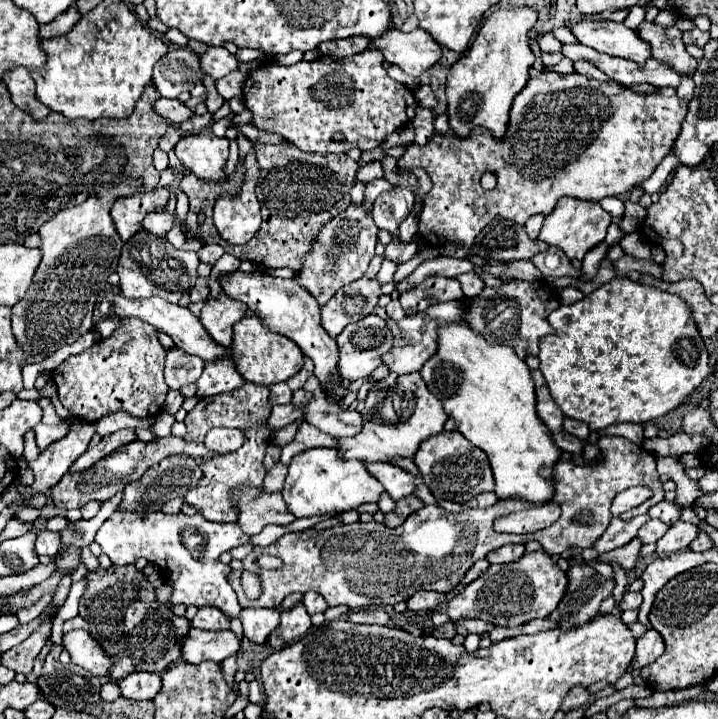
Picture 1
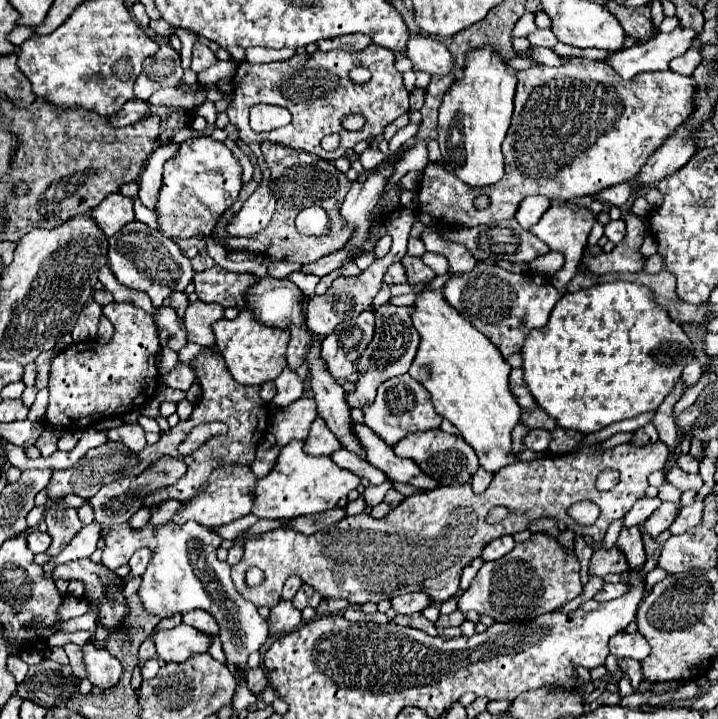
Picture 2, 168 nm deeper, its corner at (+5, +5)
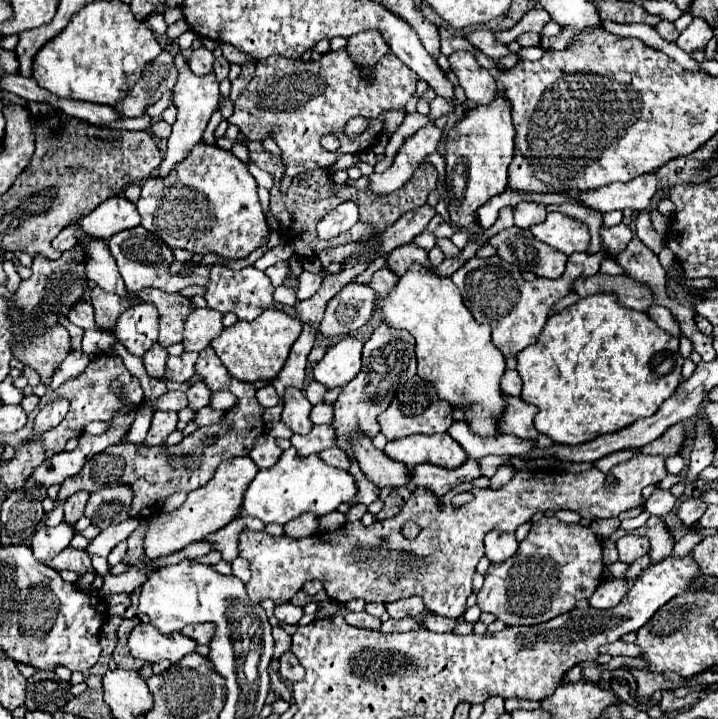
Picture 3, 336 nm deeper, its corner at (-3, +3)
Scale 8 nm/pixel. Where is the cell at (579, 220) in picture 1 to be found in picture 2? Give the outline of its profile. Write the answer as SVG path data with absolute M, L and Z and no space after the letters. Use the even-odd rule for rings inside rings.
M552 204L548 212L544 212L544 216L540 218L538 224L534 224L530 228L532 234L536 234L542 242L546 242L550 246L550 250L556 250L556 252L562 252L564 258L566 258L566 264L564 268L557 271L551 278L551 282L562 294L566 294L566 284L572 276L576 275L576 268L580 264L580 258L584 254L584 248L586 248L586 240L588 240L588 234L594 226L596 218L594 214L588 210L588 208L580 208L576 204Z

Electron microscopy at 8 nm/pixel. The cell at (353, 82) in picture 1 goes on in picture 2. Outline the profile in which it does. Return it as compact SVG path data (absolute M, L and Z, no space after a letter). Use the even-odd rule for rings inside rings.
M370 44L366 50L356 52L356 54L350 54L344 50L336 50L336 52L318 50L314 54L296 54L294 58L286 62L272 62L272 64L242 62L238 64L238 72L234 76L234 100L226 112L230 116L230 124L234 124L240 130L240 140L244 140L256 154L258 165L262 170L262 184L244 202L242 210L234 216L232 224L228 226L228 232L232 236L250 236L262 230L270 222L274 208L276 208L276 197L273 196L269 186L271 172L261 151L262 142L270 140L280 146L304 150L318 158L334 162L336 158L344 156L346 150L354 148L360 140L382 134L390 122L394 122L398 116L408 112L408 90L404 88L402 74L396 70L394 62L396 62L394 52L384 50L382 46ZM358 64L366 66L372 72L372 80L366 82L364 86L356 86L348 78L348 72ZM254 104L284 106L290 110L292 122L284 128L278 128L276 132L256 134L248 126L248 112ZM346 114L362 114L366 118L364 128L358 132L346 132L340 126L340 120ZM328 134L340 136L340 146L336 152L324 152L320 148L320 140Z

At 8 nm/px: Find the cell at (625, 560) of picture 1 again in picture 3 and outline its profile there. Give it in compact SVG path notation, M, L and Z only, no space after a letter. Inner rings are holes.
M650 516L648 522L646 522L642 528L636 528L636 530L622 530L622 528L620 528L612 538L616 540L616 538L620 538L620 536L626 536L628 532L632 532L632 534L636 534L636 536L648 538L648 542L650 542L650 552L648 552L648 556L650 556L650 562L652 562L652 564L656 564L656 562L668 558L670 552L672 552L672 548L674 548L674 540L672 540L672 536L668 534L668 530L666 530L662 518L658 518L658 516Z

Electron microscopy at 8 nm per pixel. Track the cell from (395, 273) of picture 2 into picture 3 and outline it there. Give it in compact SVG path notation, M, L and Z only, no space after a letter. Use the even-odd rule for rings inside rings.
M382 268L382 270L378 270L378 272L372 276L370 286L378 292L378 296L386 296L386 294L396 286L396 282L398 282L396 272L392 272L392 270L388 270L388 268Z

